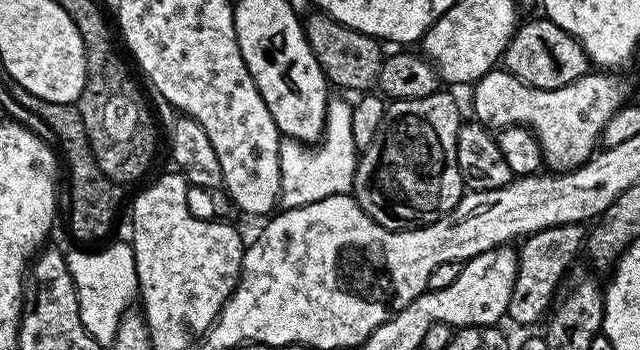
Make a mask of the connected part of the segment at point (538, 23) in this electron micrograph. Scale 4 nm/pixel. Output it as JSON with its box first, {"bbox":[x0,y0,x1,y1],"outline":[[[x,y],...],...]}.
{"bbox":[504,17,591,89],"outline":[[[548,17],[540,18],[533,19],[530,23],[522,22],[518,26],[513,40],[505,47],[504,70],[535,89],[563,89],[563,85],[571,85],[571,81],[590,74],[591,60],[581,42],[555,25],[555,21]]]}

